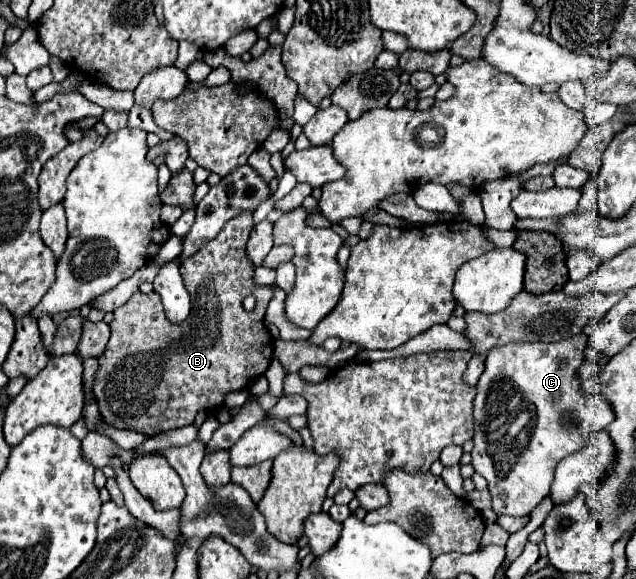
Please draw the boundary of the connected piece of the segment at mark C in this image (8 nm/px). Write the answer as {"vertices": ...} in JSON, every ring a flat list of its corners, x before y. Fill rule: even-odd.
{"vertices":[[580,333,580,335,572,335,572,337,568,337,564,341,556,341,556,343,528,343,526,341,526,343,508,343,508,345,490,349,490,353,486,357,486,371,478,379,478,393,476,393,476,399,474,399,476,435,474,435,474,449,472,449,472,467,476,469,476,473,480,473,488,481,488,491,492,495,492,509,494,509,496,515,514,515,514,517,528,515,548,495,552,479,554,479,554,467,564,457,580,451,586,445,586,441,590,439,592,433,600,431,600,429,606,429,606,425,614,421,614,411,612,411,610,403,606,403,600,395,582,395,580,393,580,383,582,381,576,379,576,371,578,371,582,359,586,357,584,355,586,345,588,345,588,339,586,339,584,333]]}

